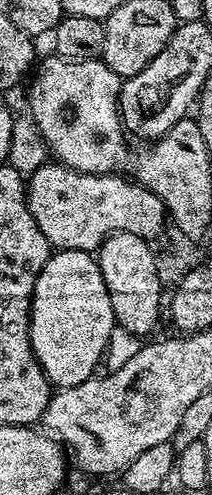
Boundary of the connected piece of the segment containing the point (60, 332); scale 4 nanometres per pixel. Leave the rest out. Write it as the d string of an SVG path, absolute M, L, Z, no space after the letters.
M59 250L48 260L41 275L33 283L29 312L29 344L36 365L54 387L78 386L94 377L97 365L109 346L109 337L115 331L115 319L111 308L111 294L103 280L101 263L88 250Z

